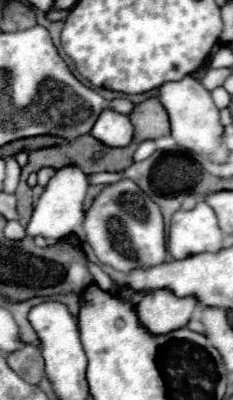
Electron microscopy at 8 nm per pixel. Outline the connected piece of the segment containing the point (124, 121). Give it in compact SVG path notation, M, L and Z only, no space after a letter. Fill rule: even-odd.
M105 108L95 122L91 134L101 140L105 146L127 146L133 138L133 126L129 116L119 114L111 108Z

